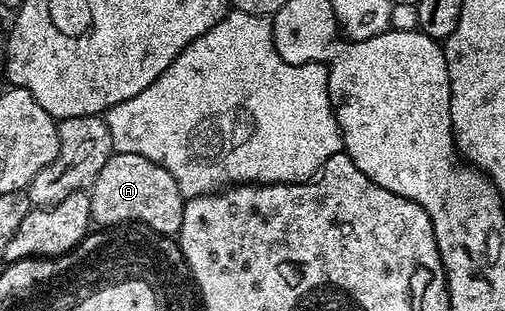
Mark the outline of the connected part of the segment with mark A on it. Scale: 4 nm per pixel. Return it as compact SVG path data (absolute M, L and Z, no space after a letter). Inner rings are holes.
M111 154L100 174L96 174L88 195L90 219L98 226L133 222L146 224L154 231L173 237L180 230L184 218L184 198L180 194L180 186L176 186L176 178L172 178L164 166L156 166L156 162L148 162L148 158L140 158L140 154Z

